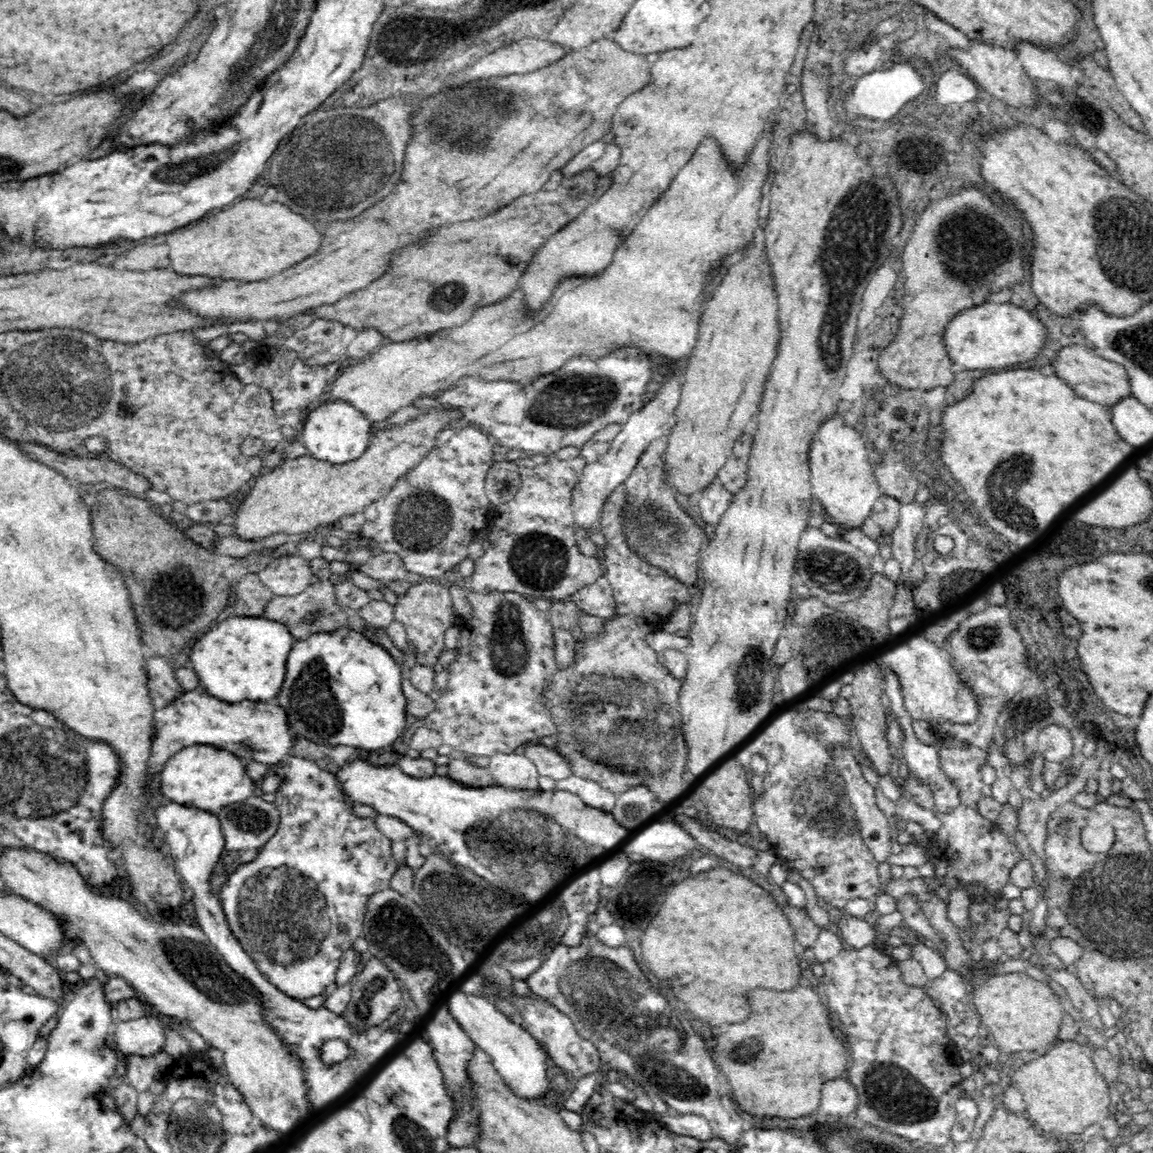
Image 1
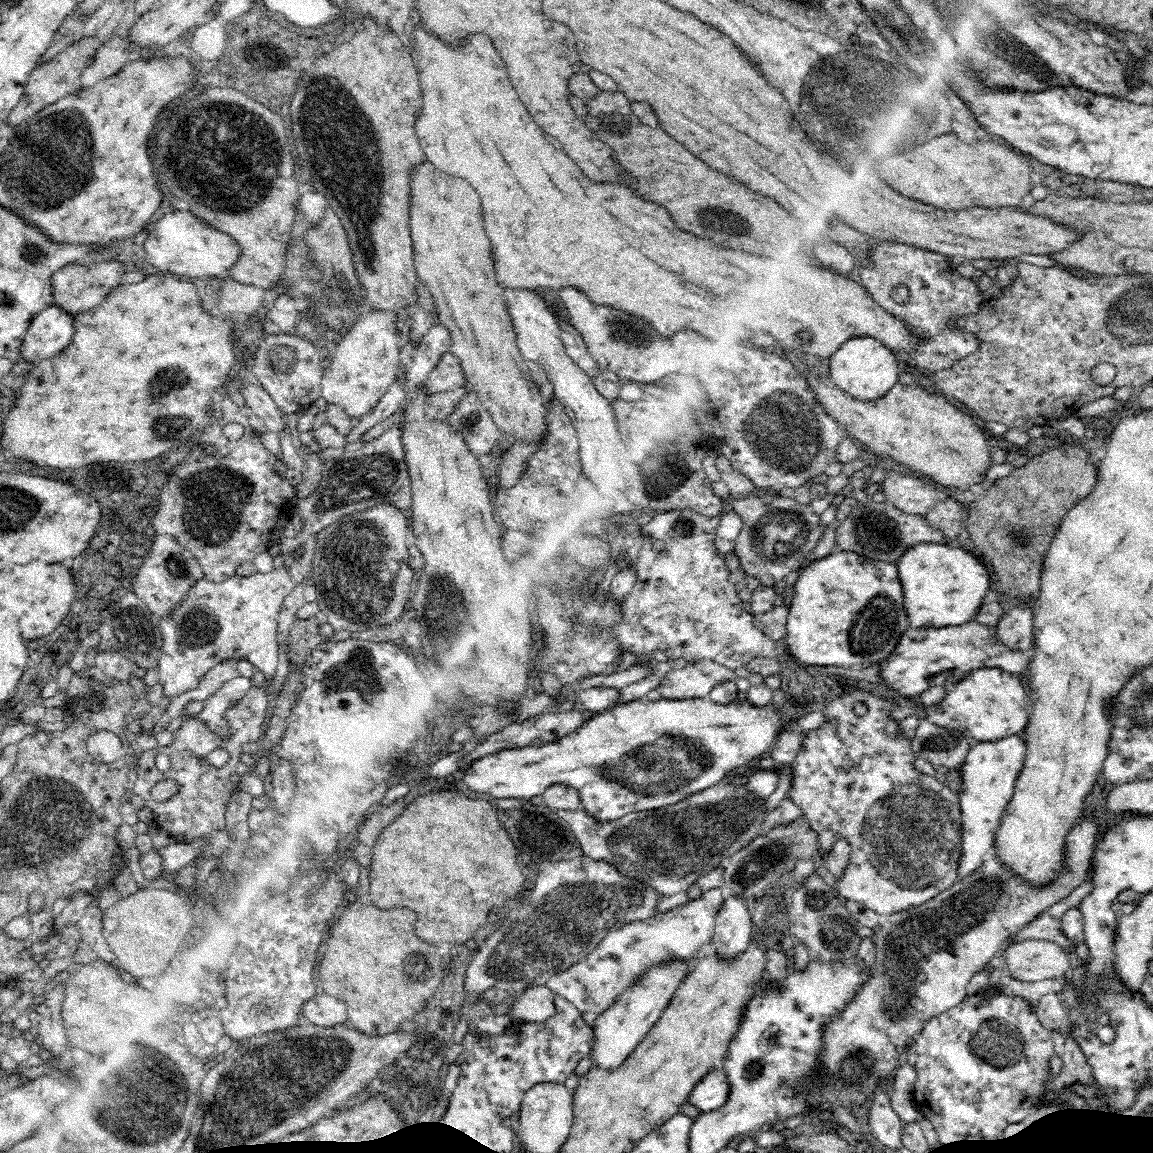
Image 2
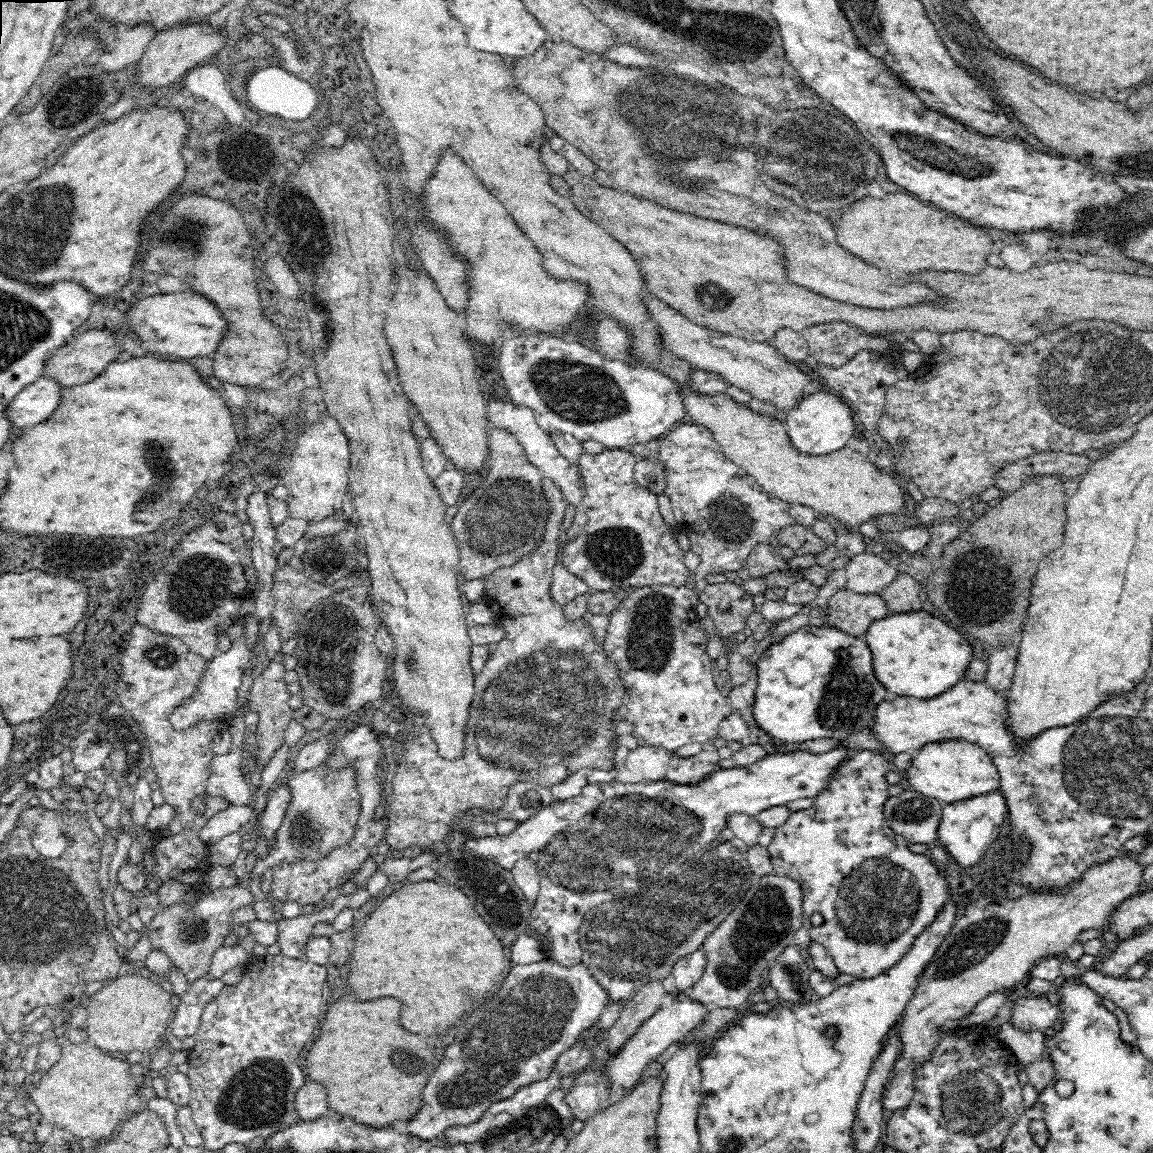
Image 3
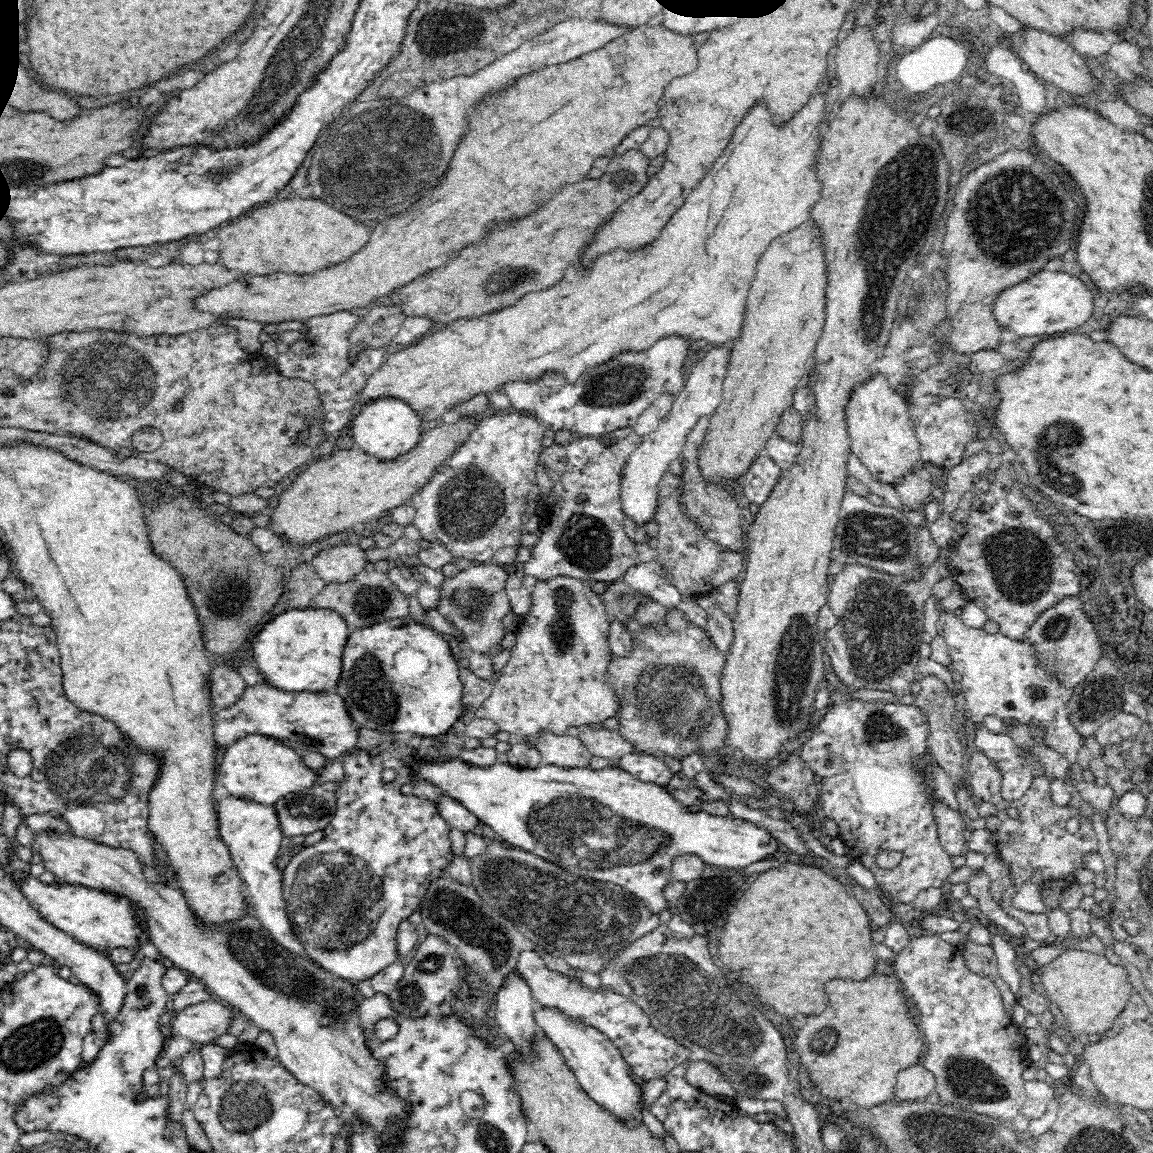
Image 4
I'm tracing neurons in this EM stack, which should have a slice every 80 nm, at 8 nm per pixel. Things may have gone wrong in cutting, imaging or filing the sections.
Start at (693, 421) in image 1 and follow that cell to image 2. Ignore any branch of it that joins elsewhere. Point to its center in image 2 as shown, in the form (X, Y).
(452, 255)

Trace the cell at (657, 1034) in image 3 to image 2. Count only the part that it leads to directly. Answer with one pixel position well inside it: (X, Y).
(617, 1032)

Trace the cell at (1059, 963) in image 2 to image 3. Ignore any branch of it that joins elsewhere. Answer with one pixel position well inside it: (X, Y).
(1030, 1013)

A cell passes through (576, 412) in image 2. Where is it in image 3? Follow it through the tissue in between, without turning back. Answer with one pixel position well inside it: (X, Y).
(541, 450)

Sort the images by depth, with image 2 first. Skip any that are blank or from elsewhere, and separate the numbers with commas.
2, 4, 1, 3

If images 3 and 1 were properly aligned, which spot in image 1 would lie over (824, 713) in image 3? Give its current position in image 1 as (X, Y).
(332, 718)

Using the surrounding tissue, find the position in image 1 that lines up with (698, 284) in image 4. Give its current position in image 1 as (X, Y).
(653, 304)

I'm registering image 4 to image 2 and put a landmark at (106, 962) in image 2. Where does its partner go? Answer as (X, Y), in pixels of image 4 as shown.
(1127, 1023)

